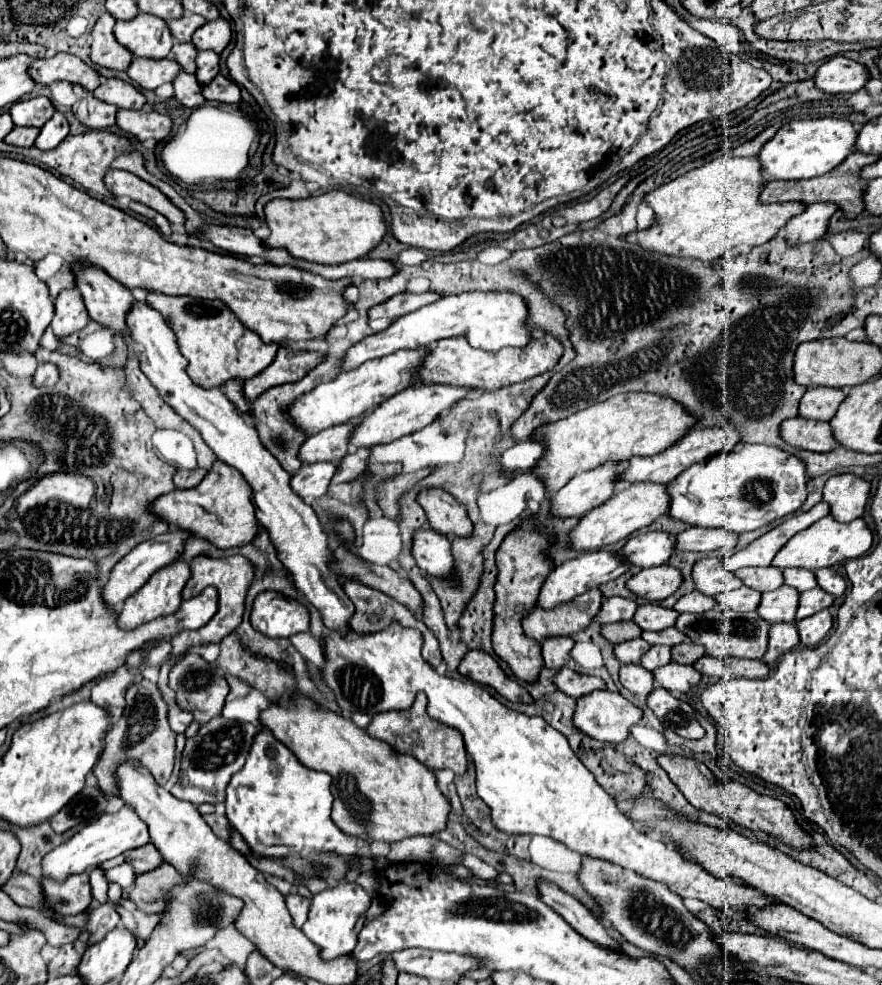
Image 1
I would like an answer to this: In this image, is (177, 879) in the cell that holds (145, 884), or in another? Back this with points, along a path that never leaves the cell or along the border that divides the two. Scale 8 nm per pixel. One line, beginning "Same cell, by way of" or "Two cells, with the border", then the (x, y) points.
Same cell, by way of (161, 880)

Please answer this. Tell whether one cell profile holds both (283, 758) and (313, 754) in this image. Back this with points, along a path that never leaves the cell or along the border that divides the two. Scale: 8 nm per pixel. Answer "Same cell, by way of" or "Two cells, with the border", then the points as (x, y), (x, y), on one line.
Two cells, with the border (272, 733), (277, 740), (288, 746), (289, 750), (294, 752), (295, 756), (298, 756), (304, 765), (307, 765), (307, 768), (327, 772), (331, 776)

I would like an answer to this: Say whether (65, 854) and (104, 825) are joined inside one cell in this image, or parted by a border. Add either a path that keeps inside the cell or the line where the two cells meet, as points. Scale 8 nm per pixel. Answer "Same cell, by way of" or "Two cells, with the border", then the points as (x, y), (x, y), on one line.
Same cell, by way of (84, 842)

